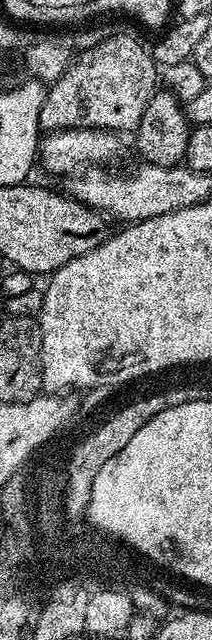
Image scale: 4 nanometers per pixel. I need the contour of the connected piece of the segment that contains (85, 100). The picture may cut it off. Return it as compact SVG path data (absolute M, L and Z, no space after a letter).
M117 35L91 48L78 63L77 60L70 62L69 68L48 84L39 125L45 133L74 129L133 133L158 87L159 67L154 56L148 50L145 52L139 40Z

